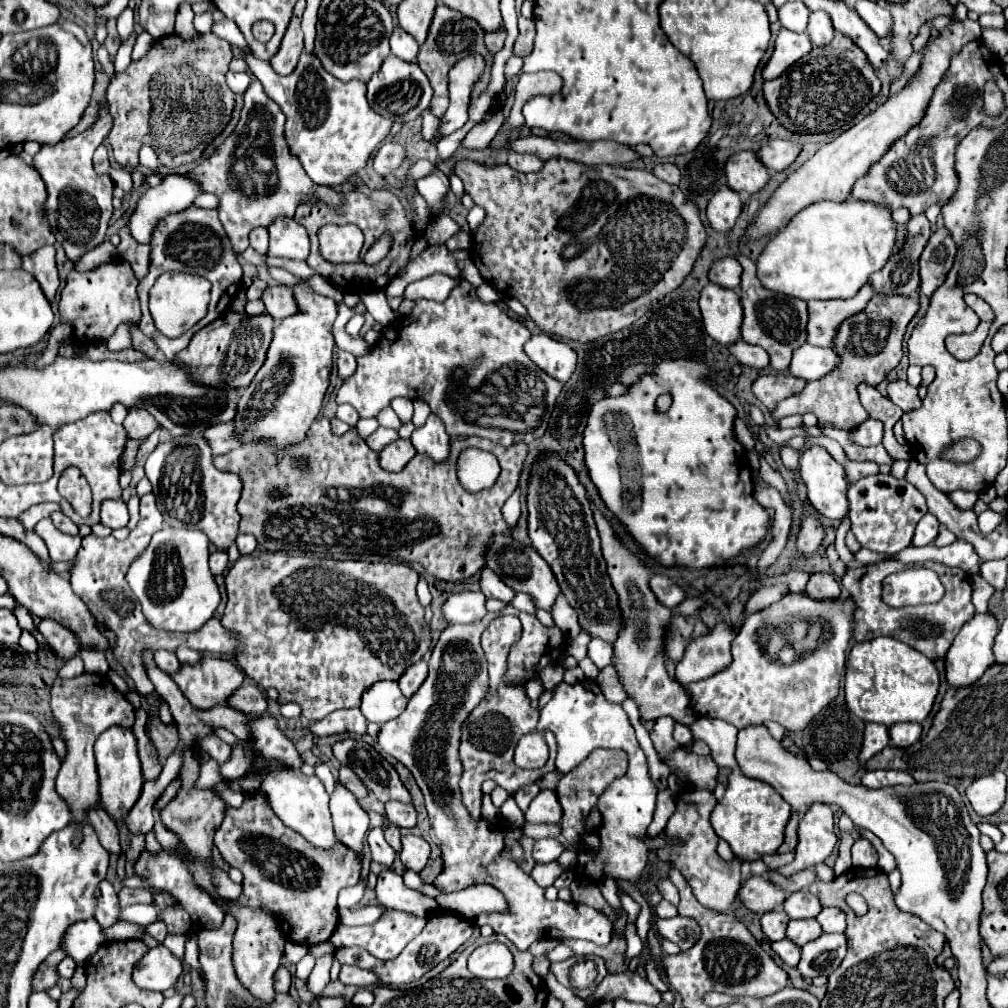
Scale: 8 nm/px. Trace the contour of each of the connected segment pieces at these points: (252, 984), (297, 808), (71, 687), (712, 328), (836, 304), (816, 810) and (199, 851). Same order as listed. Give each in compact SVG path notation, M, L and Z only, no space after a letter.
M234 906L232 910L226 910L226 914L236 916L238 928L234 934L234 970L238 980L254 994L254 998L260 998L262 1002L272 1002L276 992L274 992L274 972L280 966L282 952L284 952L284 934L278 926L278 922L262 914L258 908L242 908Z
M280 770L268 774L260 788L266 796L270 794L270 804L276 816L302 834L310 844L318 848L332 848L338 840L334 838L330 810L328 810L328 792L324 790L324 784L318 780L318 776L304 776L300 770Z
M88 674L62 680L58 678L52 686L52 714L60 724L60 732L64 736L68 756L62 762L62 768L56 778L56 792L64 802L68 802L68 810L72 810L72 824L82 826L88 822L86 812L88 808L100 806L98 802L98 774L96 774L96 762L94 762L94 742L102 734L102 730L110 726L122 726L132 728L134 724L134 708L126 700L122 692L118 692L112 682L102 674Z
M708 284L700 294L704 330L720 344L730 346L740 340L742 304L740 296L718 284Z
M868 282L850 300L812 300L808 302L808 314L810 314L808 342L812 346L834 348L834 338L836 338L836 330L840 328L840 322L864 310L872 296L874 296L874 290Z
M814 802L800 820L794 862L780 868L778 872L784 876L790 876L794 872L800 872L804 868L812 868L824 862L832 854L836 842L838 842L838 836L834 832L832 810L826 804Z
M186 748L186 750L184 750L184 768L182 768L182 772L180 772L180 776L184 778L182 790L178 792L178 796L176 796L170 804L166 804L166 808L160 812L160 818L162 818L164 826L166 826L168 830L176 832L176 834L180 836L180 840L182 840L182 842L192 850L192 854L196 856L196 862L194 862L194 864L188 864L190 872L194 874L196 884L198 884L202 890L210 892L210 894L216 898L216 902L220 904L222 898L214 892L214 884L212 884L212 880L210 880L208 864L212 862L212 844L214 844L214 842L212 842L212 836L214 836L216 828L220 826L220 822L222 822L222 818L224 818L226 804L224 804L220 798L216 798L216 796L212 794L212 790L194 790L194 788L192 788L194 780L198 778L198 770L200 770L200 766L198 766L198 760L194 758L194 750L192 750L192 748Z

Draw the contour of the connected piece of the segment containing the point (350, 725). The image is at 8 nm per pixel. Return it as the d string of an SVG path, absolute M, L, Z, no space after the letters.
M344 708L344 710L328 714L328 718L320 722L312 722L306 730L314 736L334 736L334 734L344 734L344 732L364 734L366 720L358 708Z

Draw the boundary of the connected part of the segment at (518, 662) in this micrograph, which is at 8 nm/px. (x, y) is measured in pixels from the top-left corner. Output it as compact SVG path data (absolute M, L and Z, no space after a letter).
M507 606L501 613L517 615L522 624L521 638L511 647L511 652L509 653L508 670L504 676L504 681L508 684L515 684L521 681L526 683L538 677L548 664L554 662L556 650L560 654L560 648L564 646L564 632L560 628L556 628L556 626L548 628L548 626L541 624L535 615L518 611L512 606Z

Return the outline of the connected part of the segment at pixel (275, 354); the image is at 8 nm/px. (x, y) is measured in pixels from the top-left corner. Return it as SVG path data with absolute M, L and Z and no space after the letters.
M304 284L294 286L294 296L300 306L300 314L286 318L274 330L274 340L264 366L238 400L234 422L242 442L268 438L276 448L298 444L320 414L332 370L332 324L338 314L338 304L334 298L320 296Z

